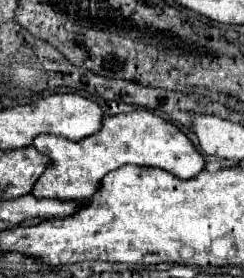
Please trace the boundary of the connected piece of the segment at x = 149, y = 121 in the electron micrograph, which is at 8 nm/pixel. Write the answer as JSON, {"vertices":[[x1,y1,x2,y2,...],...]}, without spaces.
{"vertices":[[146,109,108,115,102,119,100,131,80,141,68,141,58,135,38,135,38,139,34,139,32,145,38,153,50,157,52,161,52,165,46,167,46,171,40,175,34,189,30,191,30,195,38,199,88,199,98,189,100,179,122,165,158,167,176,175,178,179,190,179,204,169,204,159,200,151,192,145,192,141,178,127]]}

